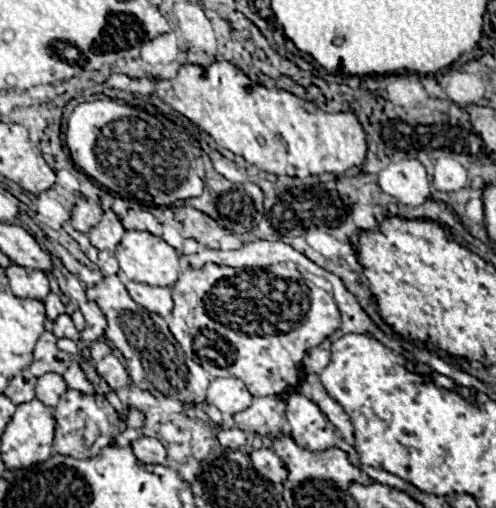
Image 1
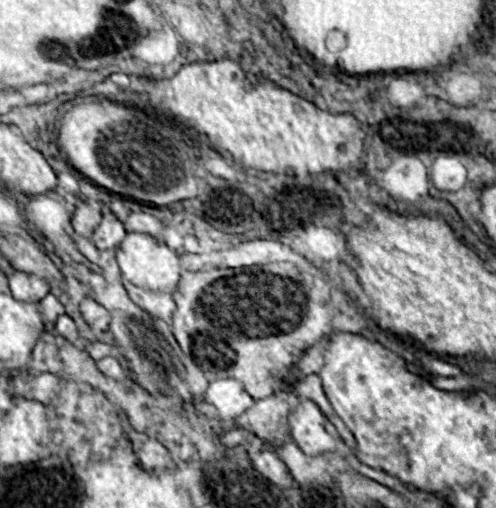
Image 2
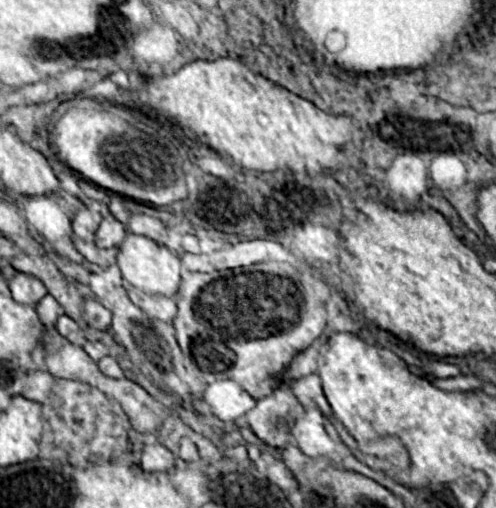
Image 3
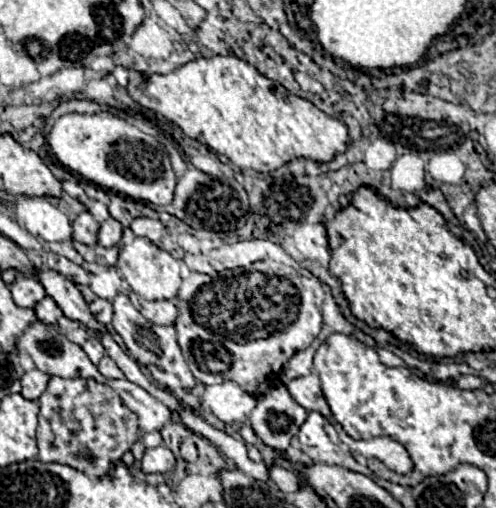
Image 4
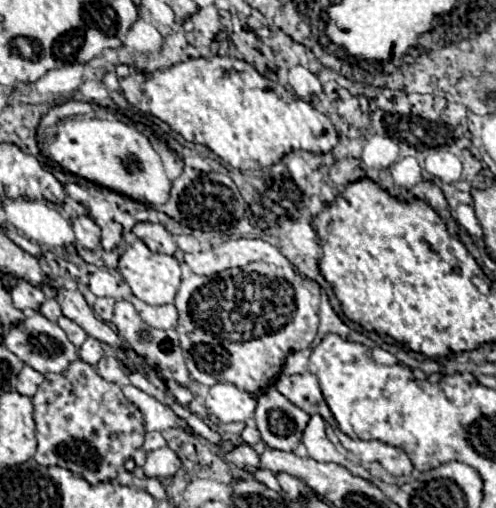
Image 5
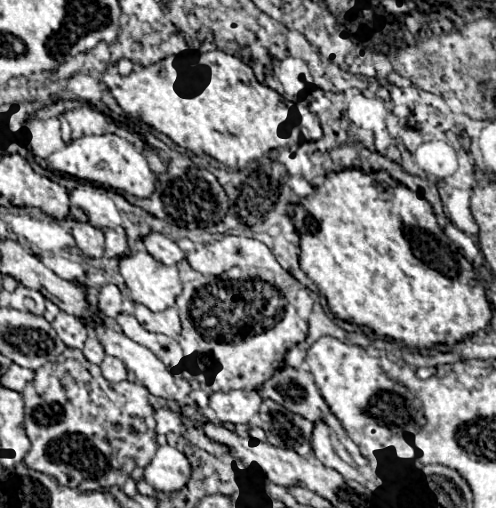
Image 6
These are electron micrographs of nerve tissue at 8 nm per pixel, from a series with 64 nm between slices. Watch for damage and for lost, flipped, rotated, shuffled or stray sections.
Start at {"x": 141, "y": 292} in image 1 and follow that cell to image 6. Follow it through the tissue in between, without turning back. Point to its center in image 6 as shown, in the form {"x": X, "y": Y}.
{"x": 168, "y": 323}

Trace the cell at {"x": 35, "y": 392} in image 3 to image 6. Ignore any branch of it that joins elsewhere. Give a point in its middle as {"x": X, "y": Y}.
{"x": 18, "y": 377}

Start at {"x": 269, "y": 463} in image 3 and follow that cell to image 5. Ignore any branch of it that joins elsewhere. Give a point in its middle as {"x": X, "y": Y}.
{"x": 291, "y": 486}

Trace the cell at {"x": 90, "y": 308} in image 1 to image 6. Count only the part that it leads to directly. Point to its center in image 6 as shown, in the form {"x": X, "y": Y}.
{"x": 109, "y": 302}

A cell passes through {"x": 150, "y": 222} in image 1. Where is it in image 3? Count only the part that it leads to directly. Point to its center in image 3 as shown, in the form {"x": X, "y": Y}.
{"x": 153, "y": 228}

